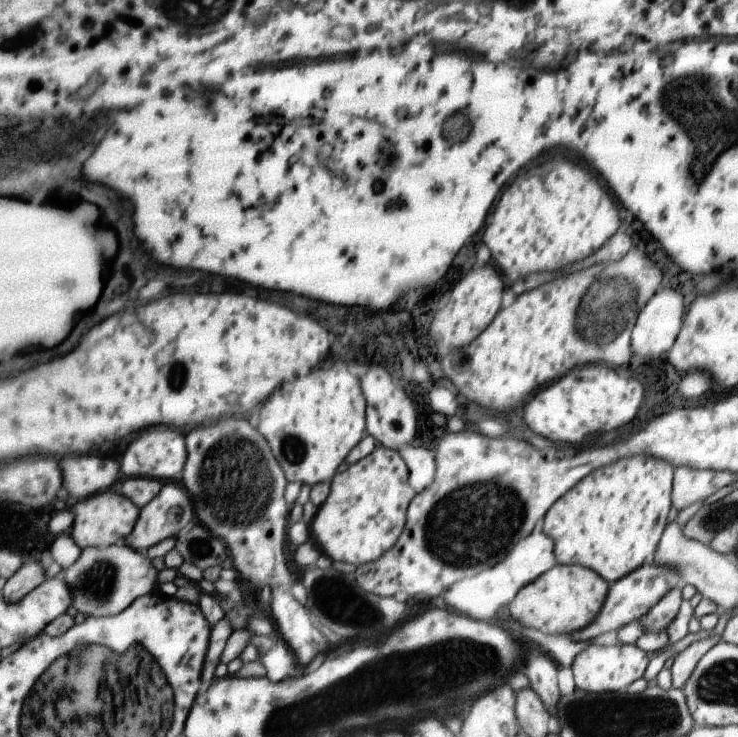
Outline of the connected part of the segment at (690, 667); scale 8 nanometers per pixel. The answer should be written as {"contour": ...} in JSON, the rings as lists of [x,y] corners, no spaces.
{"contour":[[[717,634],[689,644],[687,648],[674,655],[673,665],[671,666],[671,688],[682,689],[689,676],[693,673],[697,662],[707,653],[709,648],[718,644],[720,637]]]}

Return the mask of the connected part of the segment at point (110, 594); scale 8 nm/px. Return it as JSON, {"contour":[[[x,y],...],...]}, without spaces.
{"contour":[[[112,545],[109,547],[89,547],[82,550],[82,554],[67,572],[69,584],[73,586],[73,606],[77,608],[77,612],[81,612],[89,617],[100,618],[117,615],[128,610],[139,598],[145,597],[147,594],[156,592],[158,589],[157,568],[153,566],[153,562],[149,556],[143,556],[141,552],[132,547],[120,545]]]}

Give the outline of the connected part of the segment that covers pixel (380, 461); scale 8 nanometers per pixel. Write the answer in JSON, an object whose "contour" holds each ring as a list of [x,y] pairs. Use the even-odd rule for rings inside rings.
{"contour":[[[382,446],[376,447],[368,456],[348,466],[345,472],[337,474],[331,481],[329,496],[317,507],[307,527],[308,538],[316,550],[331,561],[354,564],[357,567],[377,561],[391,550],[405,526],[405,512],[415,496],[407,486],[408,472],[397,451]]]}

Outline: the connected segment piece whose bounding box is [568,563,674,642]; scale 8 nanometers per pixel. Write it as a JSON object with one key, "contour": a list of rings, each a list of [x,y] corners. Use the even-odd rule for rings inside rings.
{"contour":[[[652,563],[649,565],[642,565],[639,569],[636,569],[633,573],[627,574],[622,577],[620,581],[613,582],[609,588],[607,597],[604,599],[603,605],[600,607],[599,613],[596,618],[589,622],[584,628],[569,634],[573,641],[580,640],[581,642],[587,642],[600,634],[611,632],[611,630],[619,630],[628,625],[629,622],[637,621],[641,617],[644,617],[648,613],[649,609],[652,609],[654,605],[666,593],[669,588],[664,581],[664,574],[667,571],[674,573],[674,569],[668,567],[654,566]]]}

